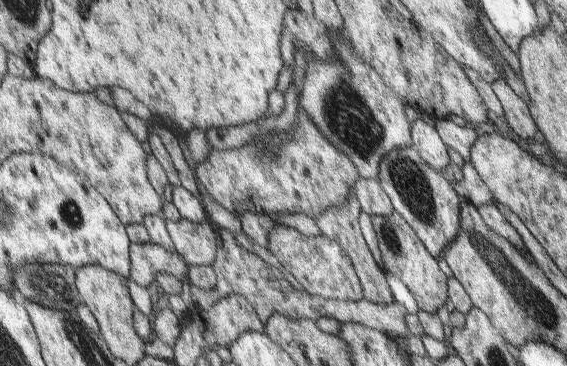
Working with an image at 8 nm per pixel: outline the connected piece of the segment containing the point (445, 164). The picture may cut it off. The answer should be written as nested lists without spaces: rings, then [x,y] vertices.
[[[423,119],[413,122],[412,144],[433,170],[443,172],[451,166],[448,148],[441,140],[438,130]]]

